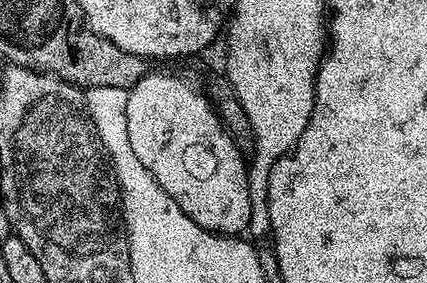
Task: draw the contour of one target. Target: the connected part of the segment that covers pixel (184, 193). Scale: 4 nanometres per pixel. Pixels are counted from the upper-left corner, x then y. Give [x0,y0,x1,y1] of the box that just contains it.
[128,71,250,236]

